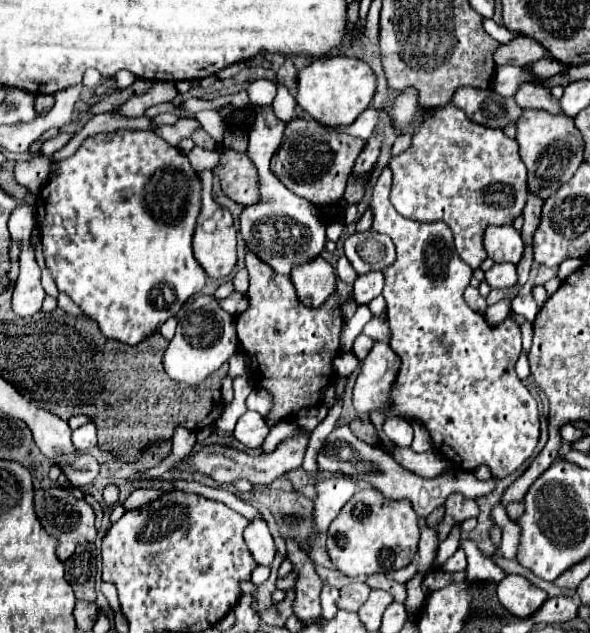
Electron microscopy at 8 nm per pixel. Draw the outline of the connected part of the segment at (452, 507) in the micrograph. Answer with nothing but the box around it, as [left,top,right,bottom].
[437,494,479,540]

